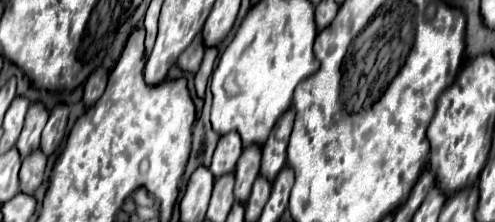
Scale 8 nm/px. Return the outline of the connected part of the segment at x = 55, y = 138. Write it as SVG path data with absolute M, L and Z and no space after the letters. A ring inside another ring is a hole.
M58 104L54 106L54 110L50 112L50 118L44 126L44 132L42 132L42 152L46 156L50 156L58 144L62 142L64 134L66 134L66 118L68 118L68 106L66 104Z

